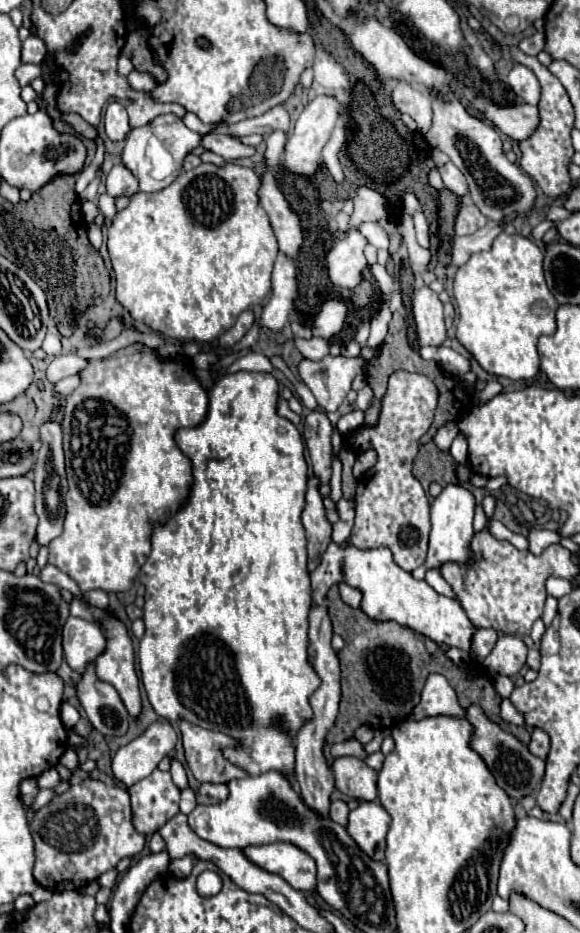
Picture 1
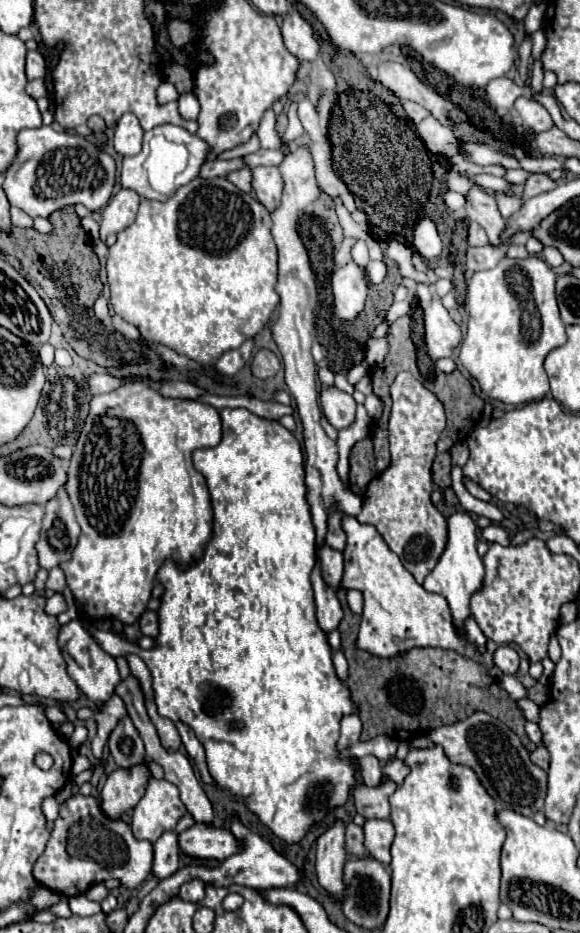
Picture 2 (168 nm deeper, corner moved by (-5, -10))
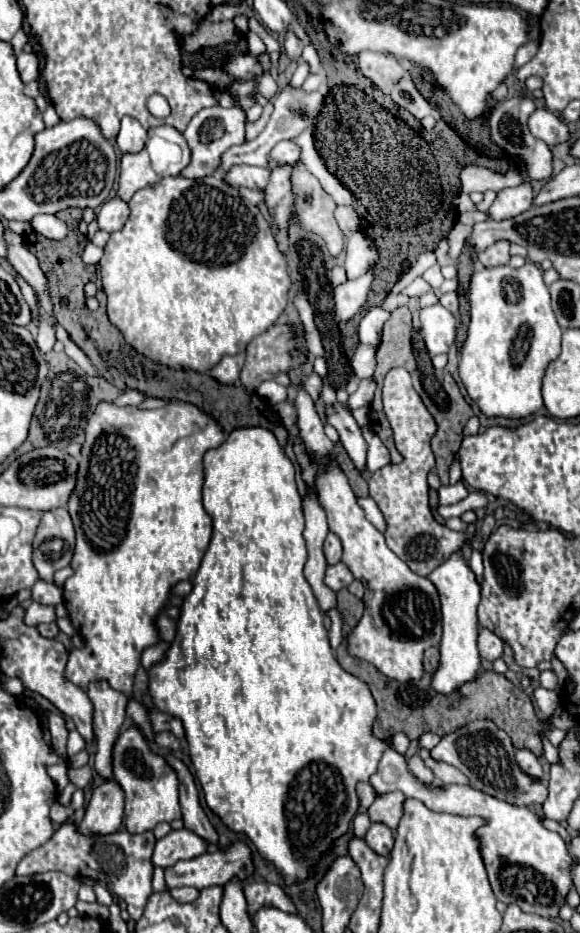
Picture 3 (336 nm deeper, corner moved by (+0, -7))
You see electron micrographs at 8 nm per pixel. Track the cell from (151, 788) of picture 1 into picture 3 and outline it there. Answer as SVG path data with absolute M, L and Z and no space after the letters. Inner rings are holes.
M130 727L118 737L118 745L114 747L114 781L122 787L124 799L126 799L126 829L130 833L144 833L154 829L158 823L166 821L172 823L174 819L180 819L180 803L178 803L178 775L168 765L168 761L152 753L148 743L144 741L144 735Z

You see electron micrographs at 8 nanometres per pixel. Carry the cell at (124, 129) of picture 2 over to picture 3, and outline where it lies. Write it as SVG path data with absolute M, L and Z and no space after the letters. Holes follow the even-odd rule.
M124 117L122 129L120 129L116 141L118 141L118 147L122 153L138 153L144 149L146 129L134 117Z

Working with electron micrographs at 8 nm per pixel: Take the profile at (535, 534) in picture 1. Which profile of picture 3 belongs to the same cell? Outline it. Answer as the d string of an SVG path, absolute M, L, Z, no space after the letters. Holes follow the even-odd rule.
M458 481L456 485L446 485L438 489L438 503L440 505L454 505L458 501L462 501L468 495L468 489L464 487L462 481Z

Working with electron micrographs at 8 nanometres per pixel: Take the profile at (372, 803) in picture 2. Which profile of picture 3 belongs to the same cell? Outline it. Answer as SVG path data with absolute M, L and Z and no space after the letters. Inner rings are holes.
M388 793L386 797L376 797L372 807L368 809L370 821L378 821L388 825L392 831L396 831L402 813L404 813L404 801L406 797L402 793Z

